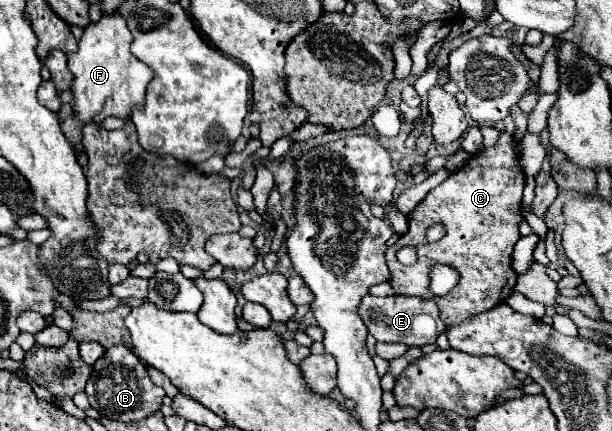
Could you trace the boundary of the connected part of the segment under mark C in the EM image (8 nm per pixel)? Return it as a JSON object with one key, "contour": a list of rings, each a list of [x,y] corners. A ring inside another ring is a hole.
{"contour":[[[500,132],[496,146],[472,154],[470,160],[454,170],[446,182],[430,190],[422,204],[418,204],[408,216],[408,232],[386,250],[386,262],[390,268],[388,282],[392,284],[394,294],[432,298],[428,290],[428,270],[434,262],[442,262],[456,266],[460,274],[460,282],[446,296],[436,298],[440,320],[446,326],[502,304],[512,294],[518,278],[512,270],[512,248],[520,238],[518,222],[522,222],[520,204],[526,186],[524,180],[526,176],[520,164],[518,142],[512,134]],[[434,222],[444,222],[448,232],[438,242],[426,242],[424,232]],[[408,244],[418,252],[418,260],[412,266],[404,266],[396,260],[396,250]]]}

